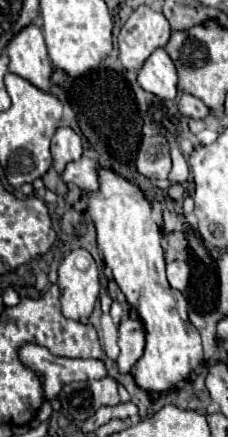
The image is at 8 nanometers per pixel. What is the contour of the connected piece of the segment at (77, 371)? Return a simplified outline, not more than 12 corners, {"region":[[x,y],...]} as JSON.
{"region":[[37,343],[21,345],[25,367],[49,379],[45,401],[65,383],[107,375],[99,359],[63,359]]}

